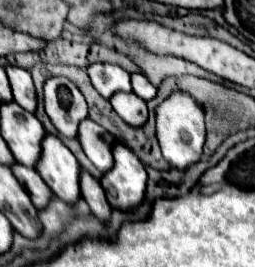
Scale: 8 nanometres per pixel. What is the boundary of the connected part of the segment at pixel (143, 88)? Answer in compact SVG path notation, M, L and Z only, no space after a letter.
M133 73L133 75L131 75L131 85L133 85L133 93L139 95L141 99L145 99L145 101L153 99L155 93L157 93L157 89L155 89L155 87L149 83L149 79L147 79L145 75L141 75L141 73Z

